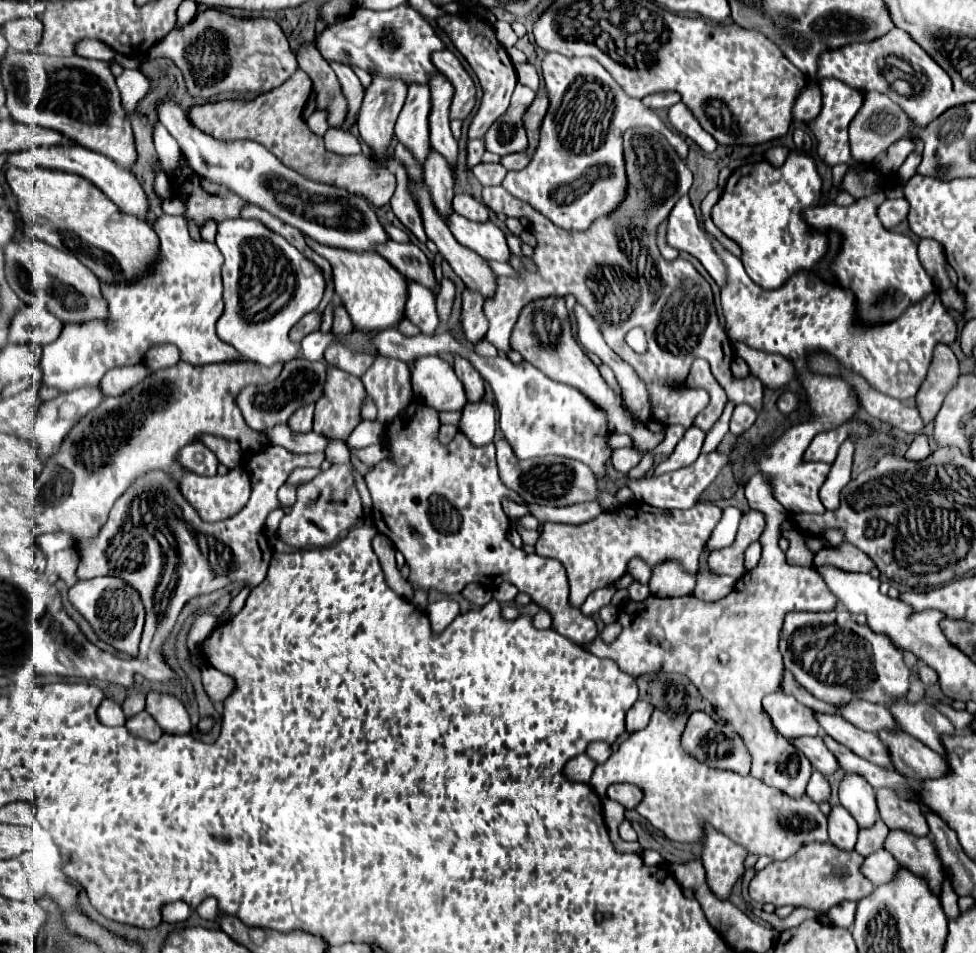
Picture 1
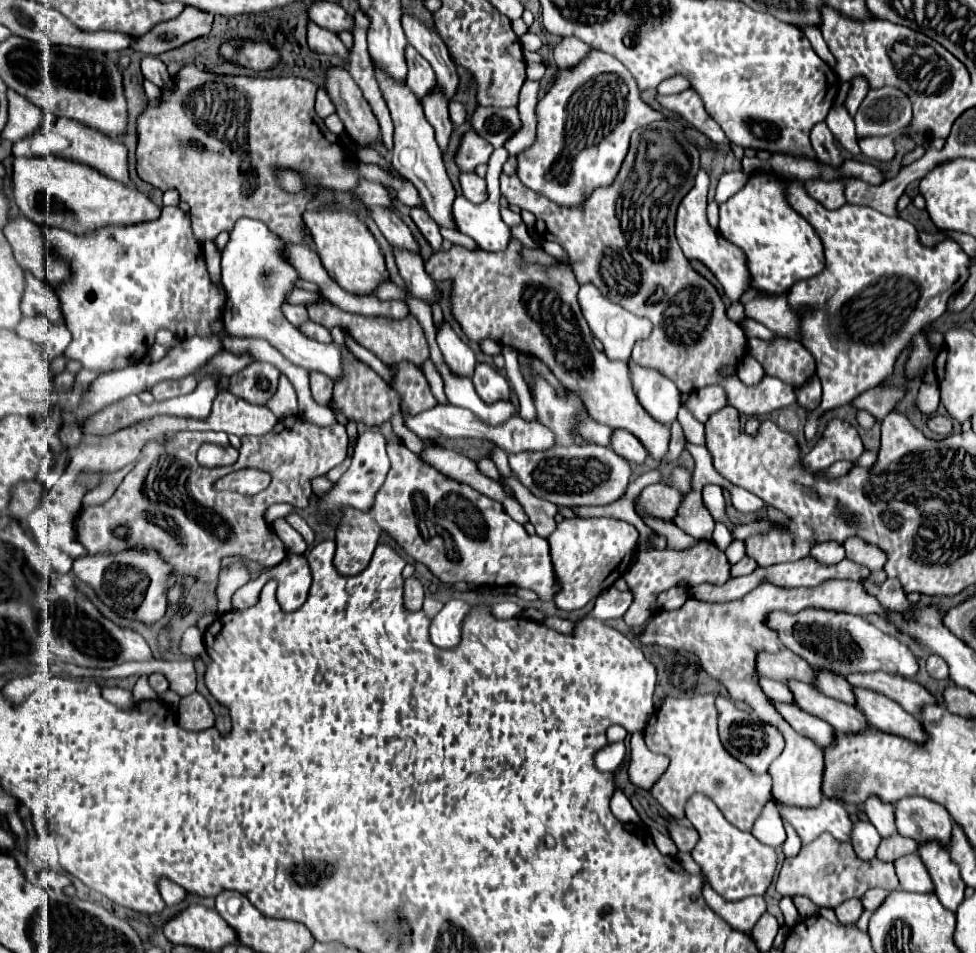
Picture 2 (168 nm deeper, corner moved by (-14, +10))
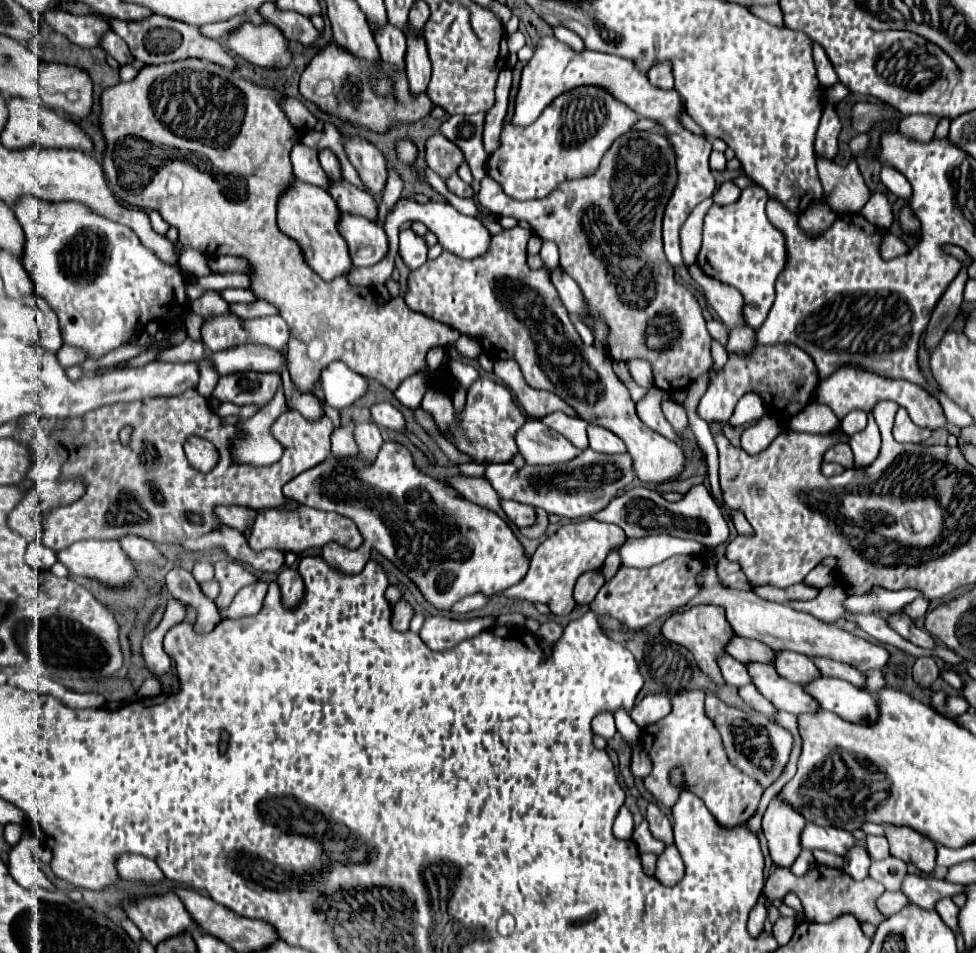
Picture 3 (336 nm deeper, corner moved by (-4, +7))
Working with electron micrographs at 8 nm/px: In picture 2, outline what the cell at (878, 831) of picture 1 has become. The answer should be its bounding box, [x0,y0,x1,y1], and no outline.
[877,833,917,861]

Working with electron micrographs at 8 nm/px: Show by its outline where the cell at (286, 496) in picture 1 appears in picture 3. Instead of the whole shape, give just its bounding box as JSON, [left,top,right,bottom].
[331,422,357,458]

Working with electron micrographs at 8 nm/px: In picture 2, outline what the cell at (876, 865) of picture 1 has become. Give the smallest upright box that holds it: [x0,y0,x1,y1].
[893,853,933,893]

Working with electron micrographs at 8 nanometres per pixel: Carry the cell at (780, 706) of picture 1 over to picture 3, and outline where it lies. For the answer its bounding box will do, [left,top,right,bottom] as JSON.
[717,654,751,688]

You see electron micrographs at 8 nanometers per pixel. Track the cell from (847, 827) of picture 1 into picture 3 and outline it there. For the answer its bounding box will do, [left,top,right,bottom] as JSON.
[843,846,871,880]

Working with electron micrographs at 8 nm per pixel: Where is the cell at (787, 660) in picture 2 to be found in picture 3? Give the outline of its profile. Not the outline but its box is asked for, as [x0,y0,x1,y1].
[727,636,773,664]

